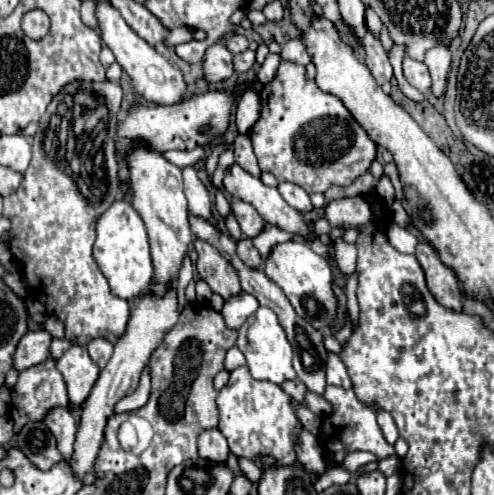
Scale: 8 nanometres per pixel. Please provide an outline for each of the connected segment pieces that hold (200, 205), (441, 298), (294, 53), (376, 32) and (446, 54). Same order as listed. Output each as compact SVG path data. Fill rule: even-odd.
M192 166L184 168L184 192L188 198L188 210L196 212L196 216L208 216L212 224L216 224L212 216L212 194L200 182L196 170Z
M420 240L416 246L416 258L426 274L428 290L432 292L436 302L442 304L444 308L460 312L462 292L460 292L460 284L456 280L456 274L440 262L440 258L432 250L432 246L424 240Z
M292 38L292 40L288 40L286 44L284 44L284 48L282 48L282 58L284 60L290 60L290 62L296 62L296 64L308 64L310 62L310 56L308 56L308 52L306 52L306 46L304 46L304 42L302 42L302 38Z
M366 12L366 28L374 38L380 38L382 24L380 24L380 20L378 20L378 16L374 12Z
M436 46L432 50L426 52L426 60L424 64L428 66L430 70L430 76L432 76L432 86L430 86L430 92L440 98L444 96L444 90L446 90L446 78L448 78L448 70L450 70L450 48L448 46Z

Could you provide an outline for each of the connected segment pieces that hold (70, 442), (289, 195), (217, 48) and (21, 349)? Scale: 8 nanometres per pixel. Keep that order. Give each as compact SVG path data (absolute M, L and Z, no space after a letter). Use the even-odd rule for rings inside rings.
M56 408L56 412L50 412L44 420L50 428L50 432L54 434L56 442L58 442L58 450L60 454L70 460L72 458L72 452L74 452L74 440L76 440L76 430L78 430L78 424L76 420L72 418L72 414L64 408Z
M282 182L282 184L278 184L278 190L280 190L282 198L284 198L292 208L296 208L296 210L300 210L300 212L310 212L310 210L314 210L314 206L312 206L312 202L310 202L310 196L308 196L300 186L296 186L296 184L292 184L292 182Z
M224 44L208 46L202 60L202 70L204 78L212 84L230 78L234 74L234 68L232 68L232 54L228 52L228 48Z
M46 330L28 332L16 348L14 368L24 370L24 368L30 368L30 366L36 366L36 364L48 360L50 358L50 342L52 342L52 336Z

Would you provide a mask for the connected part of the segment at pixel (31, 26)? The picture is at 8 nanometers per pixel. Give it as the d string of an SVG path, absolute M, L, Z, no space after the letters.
M40 8L28 10L22 16L22 30L32 40L42 40L48 34L48 28L50 28L50 18Z

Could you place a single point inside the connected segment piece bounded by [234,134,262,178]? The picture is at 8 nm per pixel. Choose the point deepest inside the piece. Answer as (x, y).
(245, 157)

